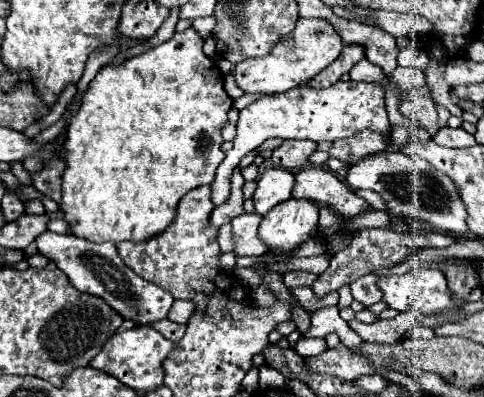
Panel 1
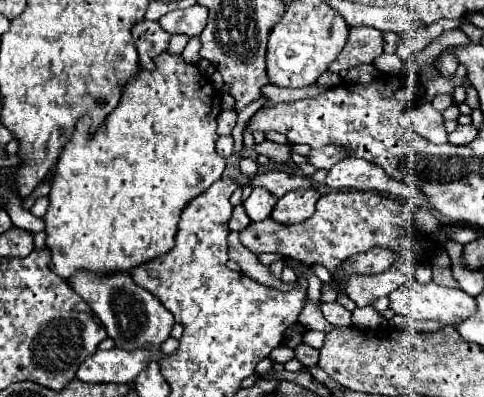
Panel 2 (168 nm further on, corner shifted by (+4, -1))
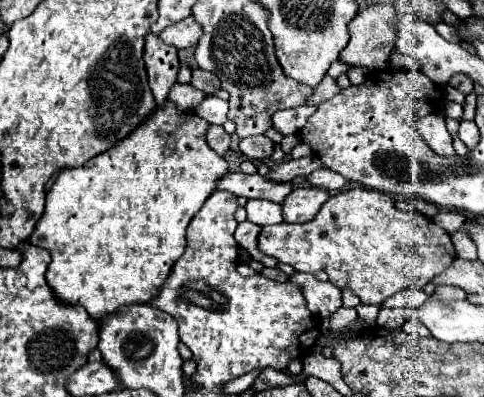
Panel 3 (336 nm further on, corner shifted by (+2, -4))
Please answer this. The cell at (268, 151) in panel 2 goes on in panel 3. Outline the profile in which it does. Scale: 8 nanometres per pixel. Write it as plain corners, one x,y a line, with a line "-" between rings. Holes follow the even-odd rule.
254,135
240,141
240,151
248,159
268,159
274,151
274,143
266,135

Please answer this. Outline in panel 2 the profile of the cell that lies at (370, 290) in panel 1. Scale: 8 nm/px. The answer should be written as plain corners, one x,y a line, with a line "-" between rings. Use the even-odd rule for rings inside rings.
348,190
348,192
330,192
322,196
316,204
316,212
300,224
284,226
274,222
272,218
262,222
252,222
248,230
240,232
240,240
254,254
274,252
284,258
298,260
306,266
322,264
324,268
330,270
332,276
336,274
340,262
346,262
354,254
368,252
370,248
392,250
398,256
394,260
394,266
390,266
384,274
354,274
346,280
344,290
348,298
356,302
356,306
370,306
376,298
388,296
392,290
412,280
414,268
418,264
430,262
434,252
440,248
438,242
412,230
412,222
414,216
408,204
396,206
396,200
380,196
378,192

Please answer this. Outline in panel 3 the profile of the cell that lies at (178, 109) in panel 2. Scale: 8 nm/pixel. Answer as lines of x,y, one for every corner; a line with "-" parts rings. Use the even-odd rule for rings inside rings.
170,99
162,105
156,105
156,109
150,113
150,117
146,117
144,125
138,125
138,129
134,129
134,133
126,135
122,141
118,141
118,145
114,145
112,149
108,149
106,153
100,153
98,157
92,157
90,161
86,161
86,165
78,167
78,169
62,169
58,179
54,181
54,185
50,187
48,195
46,195
46,211
42,215
42,219
38,221
34,233
30,235
30,243
44,247
50,251
52,261
48,265
48,285
52,287
54,295
62,301
62,303
72,303
72,305
82,305
90,317
94,317
96,321
100,317
104,317
106,313
116,311
120,305
128,305
128,303
140,303
140,301
150,301
160,285
166,281
172,265
176,263
176,259
184,253
184,245
186,245
186,225
190,223
190,219
200,211
200,205
216,191
218,179
228,171
228,163
224,157
220,157
218,153
214,153
208,147
206,141
206,131
208,131
210,123
204,121
202,117
198,117
194,111
182,111
178,109
176,103
172,103

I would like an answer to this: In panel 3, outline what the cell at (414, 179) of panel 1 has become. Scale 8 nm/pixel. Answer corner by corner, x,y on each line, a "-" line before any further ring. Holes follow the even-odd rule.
318,169
318,171
310,173
308,183
314,187
322,187
326,191
344,191
344,189
348,189
348,185
352,181
346,181
346,177
342,177
340,173
334,173
332,169

